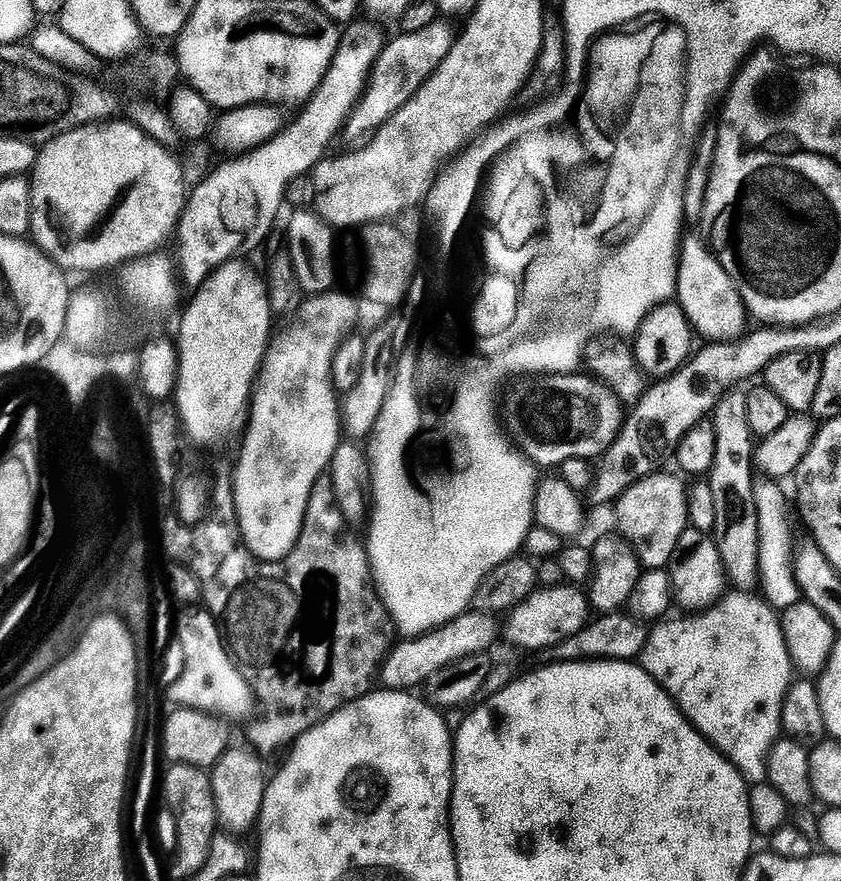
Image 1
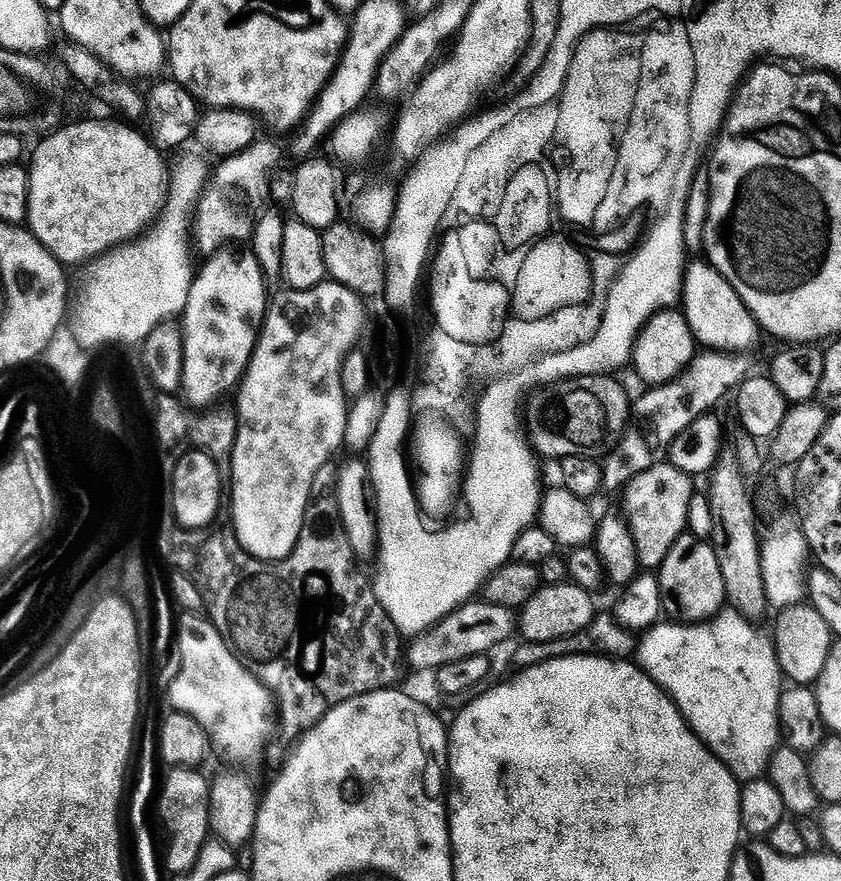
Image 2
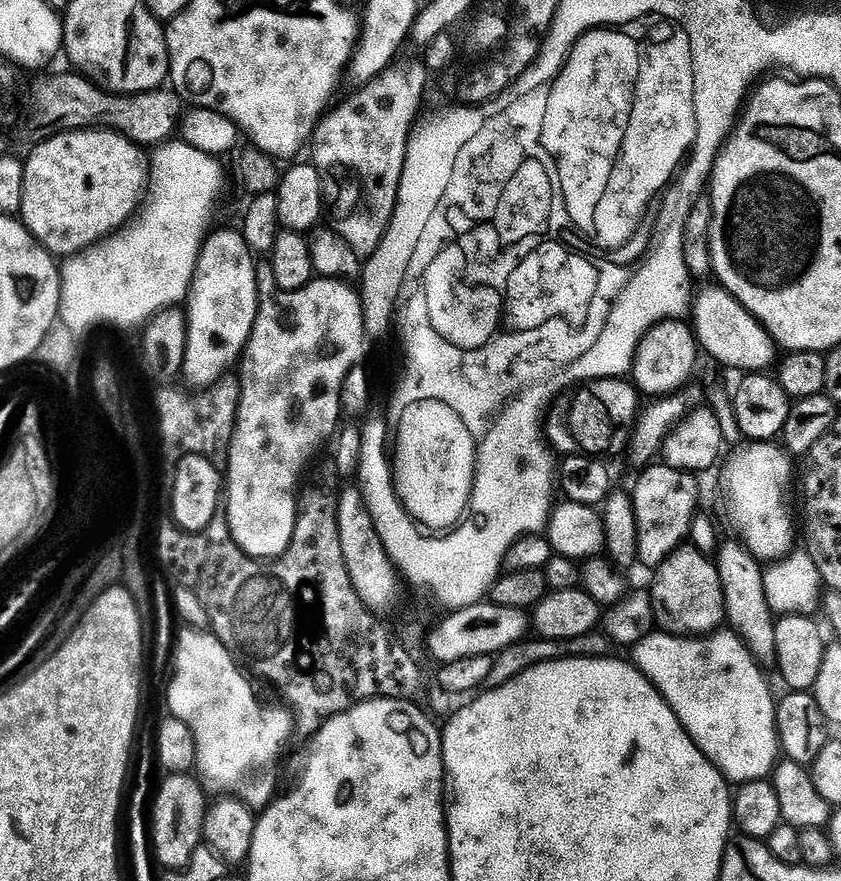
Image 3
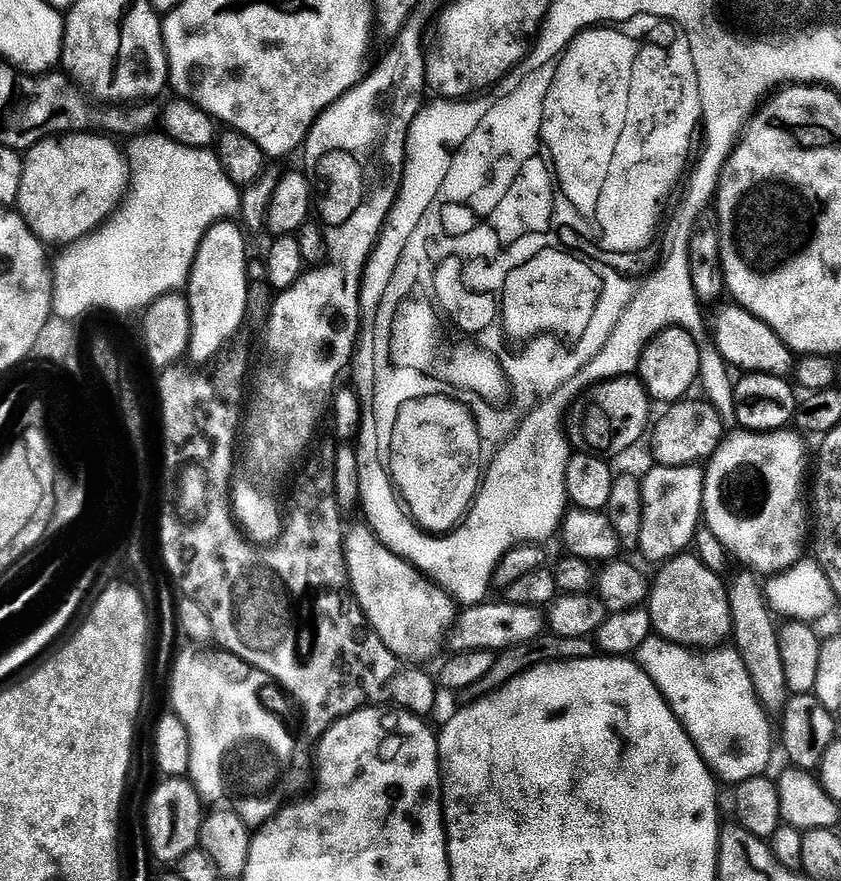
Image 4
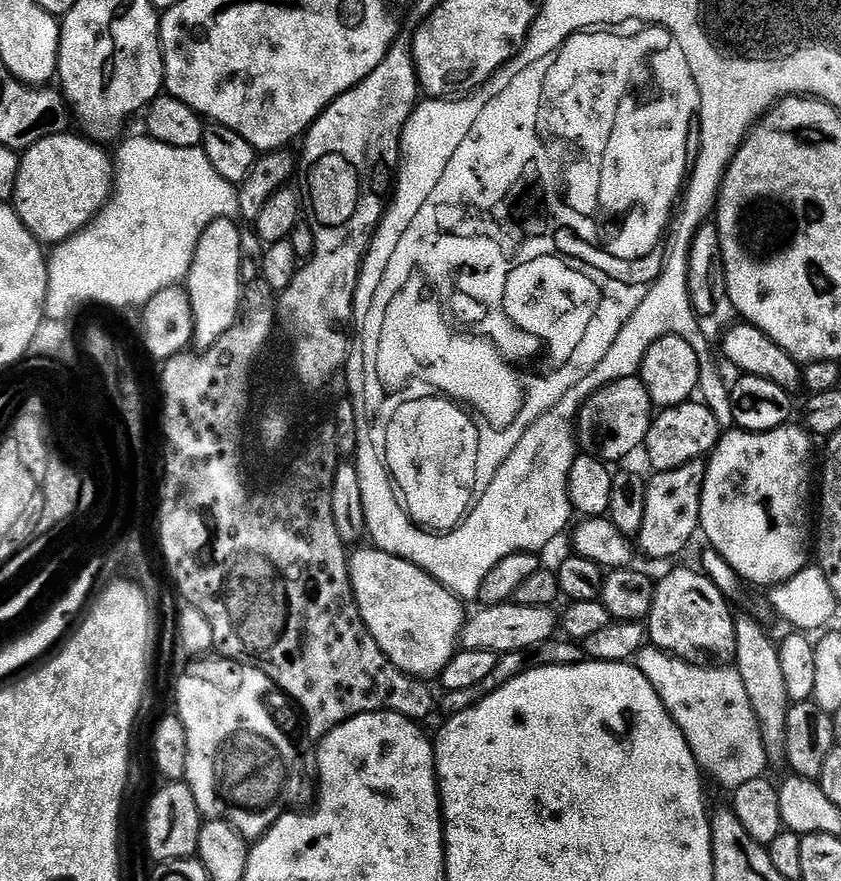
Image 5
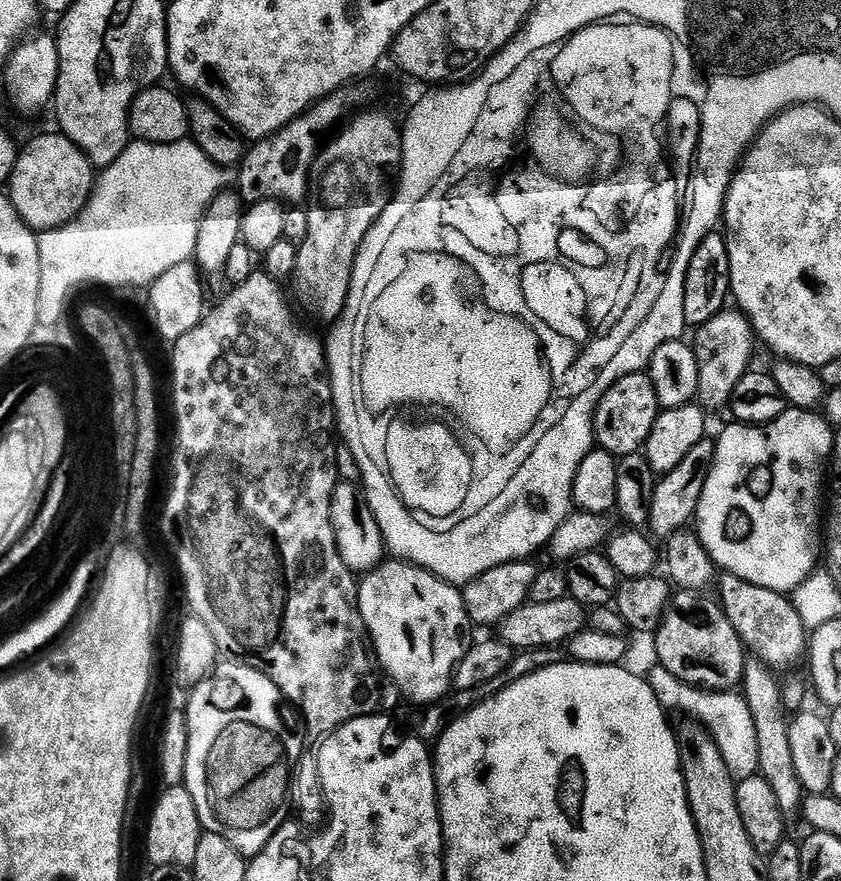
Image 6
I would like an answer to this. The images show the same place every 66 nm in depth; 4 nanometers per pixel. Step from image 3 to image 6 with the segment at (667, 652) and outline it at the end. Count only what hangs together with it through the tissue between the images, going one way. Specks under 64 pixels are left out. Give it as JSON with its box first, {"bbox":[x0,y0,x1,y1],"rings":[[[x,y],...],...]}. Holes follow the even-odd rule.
{"bbox":[647,666,760,782],"rings":[[[659,666],[647,673],[648,685],[660,699],[665,709],[677,708],[688,716],[693,716],[695,723],[703,727],[711,736],[722,754],[722,762],[730,770],[733,780],[739,782],[757,775],[760,770],[758,758],[758,730],[754,730],[754,718],[750,714],[750,706],[744,701],[743,695],[736,690],[713,692],[706,688],[695,688],[693,684],[682,682],[670,674],[670,670]]]}

